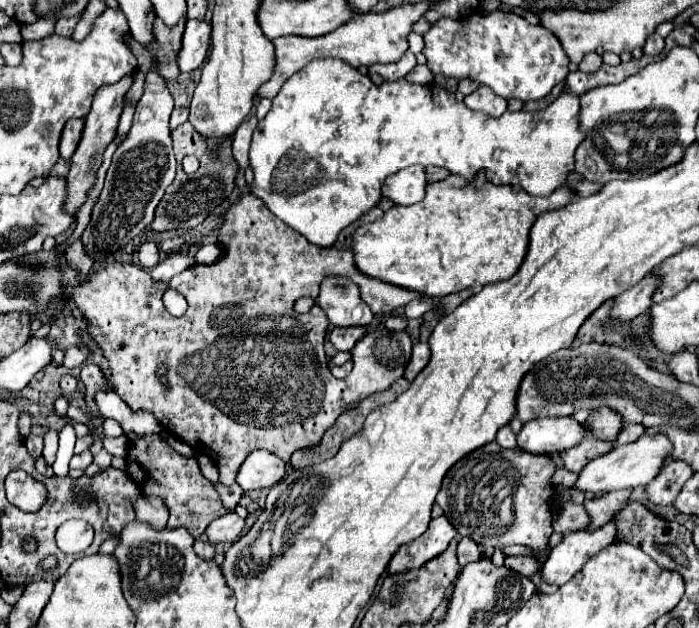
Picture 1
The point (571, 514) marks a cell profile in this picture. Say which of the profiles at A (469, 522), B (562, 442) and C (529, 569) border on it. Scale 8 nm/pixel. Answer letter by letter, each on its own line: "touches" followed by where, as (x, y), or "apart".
A: touches (552, 520)
B: apart
C: apart

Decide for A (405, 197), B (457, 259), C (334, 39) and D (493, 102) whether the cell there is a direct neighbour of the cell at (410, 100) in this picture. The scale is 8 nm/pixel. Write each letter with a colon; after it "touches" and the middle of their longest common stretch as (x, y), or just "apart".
A: touches (400, 169)
B: touches (507, 184)
C: touches (311, 61)
D: touches (482, 112)

